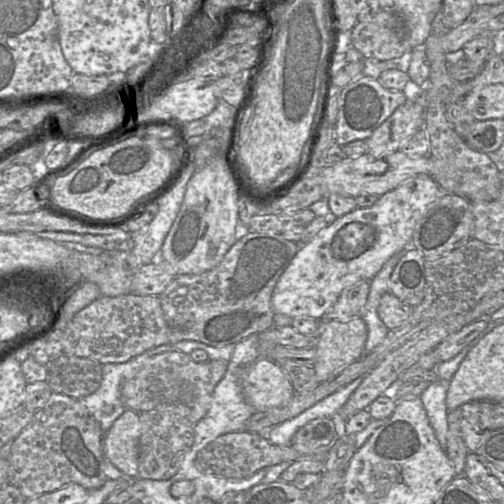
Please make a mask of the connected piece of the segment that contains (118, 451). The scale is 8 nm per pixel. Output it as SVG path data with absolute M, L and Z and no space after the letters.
M127 409L104 433L107 459L127 478L139 478L138 446L141 428L140 413Z

